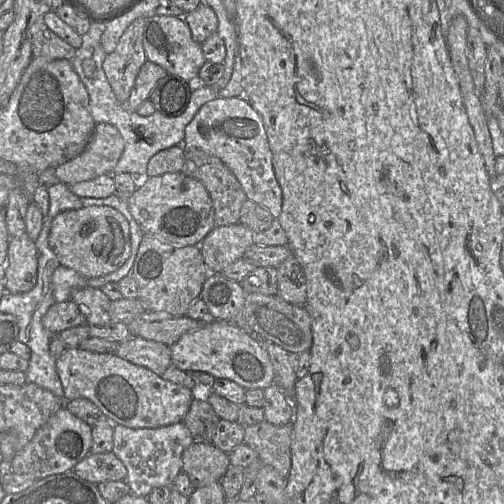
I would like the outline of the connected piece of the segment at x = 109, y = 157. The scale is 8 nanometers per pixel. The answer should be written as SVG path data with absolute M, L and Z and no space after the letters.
M99 123L84 151L55 168L60 183L67 186L111 174L124 150L119 131L111 124Z

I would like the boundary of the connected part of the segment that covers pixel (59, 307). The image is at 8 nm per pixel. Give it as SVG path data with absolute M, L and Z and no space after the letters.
M71 300L55 302L42 318L44 328L51 335L82 325L84 317L78 306Z

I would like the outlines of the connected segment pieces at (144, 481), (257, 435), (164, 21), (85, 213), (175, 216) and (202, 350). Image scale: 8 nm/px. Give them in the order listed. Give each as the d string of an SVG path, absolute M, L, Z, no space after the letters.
M183 421L159 428L138 429L113 424L112 452L126 467L126 483L136 496L147 497L156 487L171 487L182 471L182 454L193 442L191 432Z
M265 419L244 428L243 443L258 454L258 459L272 466L284 478L291 469L292 423L274 425Z
M158 14L146 18L142 45L148 61L160 65L168 74L189 83L191 90L195 89L199 70L206 59L201 44L194 41L183 18Z
M86 206L63 211L52 220L49 246L61 266L87 278L105 276L118 270L129 258L129 225L120 212L109 206Z
M183 172L149 177L143 186L136 188L129 196L127 203L144 234L174 246L199 246L215 227L210 194L202 182Z
M207 322L183 334L171 346L172 362L185 372L206 372L233 380L245 389L265 389L275 383L275 371L264 345L254 336L227 322Z

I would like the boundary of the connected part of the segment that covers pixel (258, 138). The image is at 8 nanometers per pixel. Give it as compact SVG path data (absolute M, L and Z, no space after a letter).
M244 97L216 98L201 106L192 121L185 128L182 146L183 148L195 147L221 159L236 176L249 200L265 207L274 219L280 216L283 195L275 176L268 138L261 117Z

